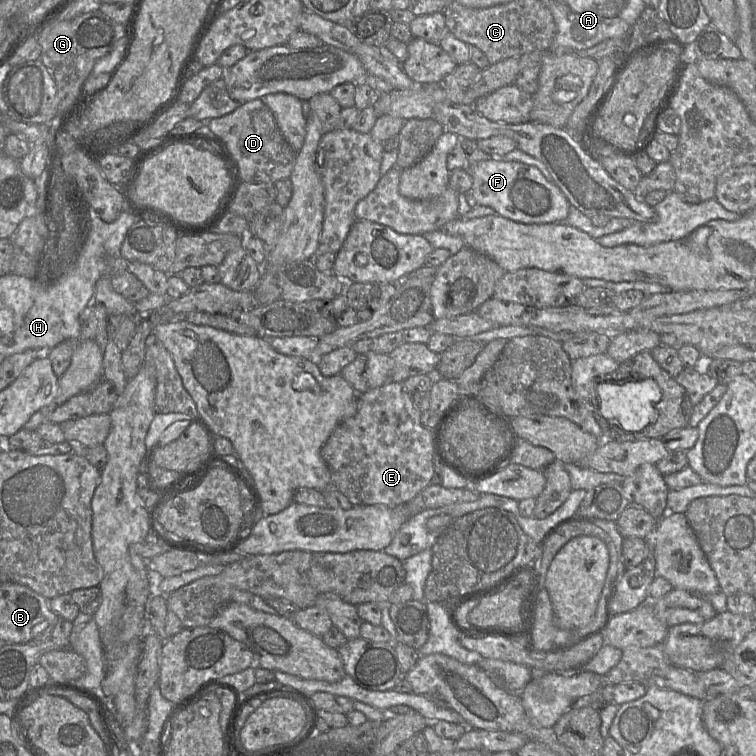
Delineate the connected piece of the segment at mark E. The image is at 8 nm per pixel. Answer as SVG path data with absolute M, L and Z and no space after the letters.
M389 380L360 394L356 414L341 422L321 449L321 456L331 473L331 487L345 495L352 505L383 504L396 507L413 499L431 484L434 472L433 429L423 426L420 416L412 394L401 382Z

